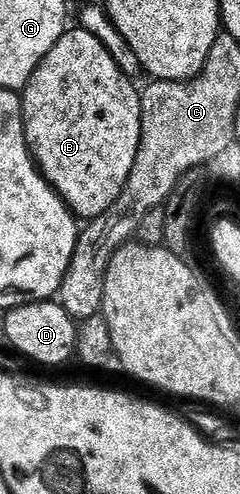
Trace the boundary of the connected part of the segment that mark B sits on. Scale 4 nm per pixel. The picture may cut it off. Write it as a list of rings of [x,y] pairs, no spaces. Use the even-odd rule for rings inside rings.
[[[80,27],[70,28],[55,43],[55,47],[51,47],[51,51],[41,62],[37,64],[37,69],[31,75],[31,79],[25,84],[23,92],[20,94],[21,112],[25,119],[25,139],[29,143],[29,148],[35,158],[36,164],[39,166],[50,185],[57,190],[57,194],[68,203],[70,209],[78,218],[90,217],[96,219],[116,203],[121,192],[123,192],[128,176],[135,164],[136,153],[140,147],[140,103],[141,95],[136,85],[130,78],[125,77],[123,71],[115,63],[115,59],[107,51],[107,47],[103,45],[91,32]]]

